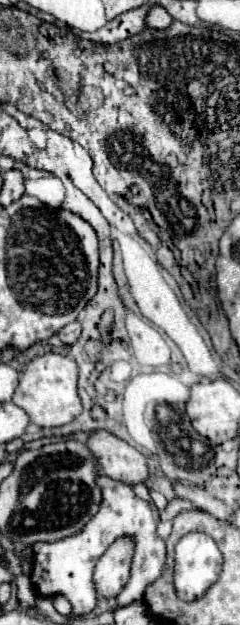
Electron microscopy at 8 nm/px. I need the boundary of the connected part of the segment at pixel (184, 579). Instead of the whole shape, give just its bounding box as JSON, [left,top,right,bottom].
[174,534,222,602]

